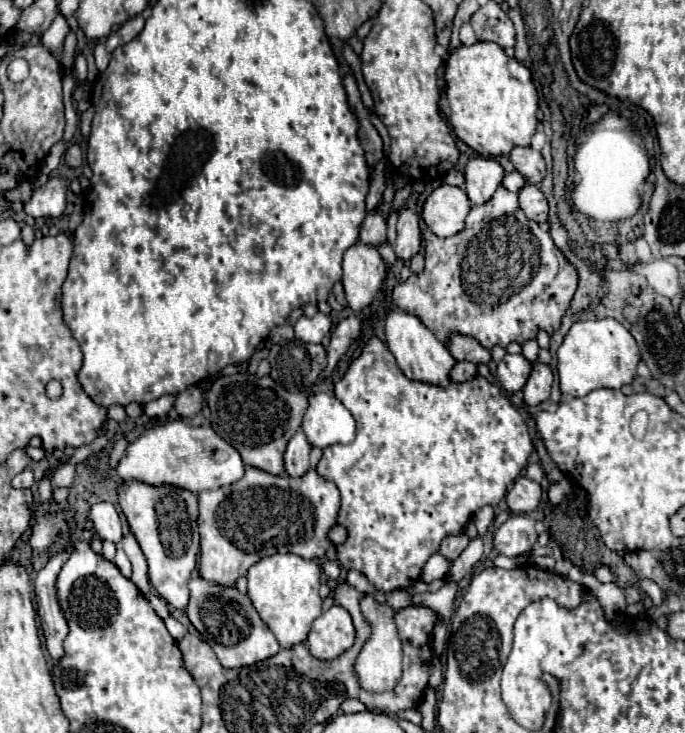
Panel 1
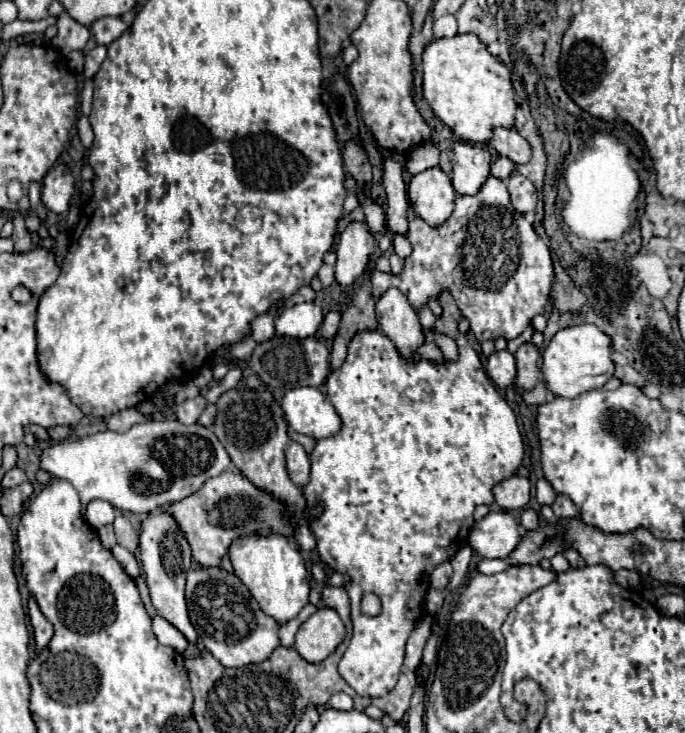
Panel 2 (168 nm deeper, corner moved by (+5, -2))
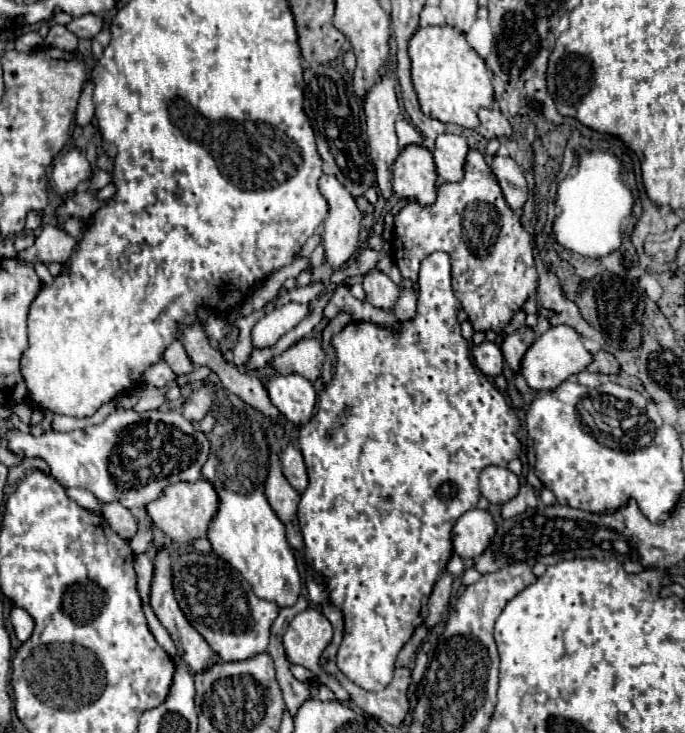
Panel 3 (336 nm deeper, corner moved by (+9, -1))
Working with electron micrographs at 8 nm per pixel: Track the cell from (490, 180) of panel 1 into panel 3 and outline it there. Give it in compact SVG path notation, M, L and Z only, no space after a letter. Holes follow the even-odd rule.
M443 133L437 137L437 145L433 151L439 181L459 183L465 173L465 155L469 153L469 143L463 135Z

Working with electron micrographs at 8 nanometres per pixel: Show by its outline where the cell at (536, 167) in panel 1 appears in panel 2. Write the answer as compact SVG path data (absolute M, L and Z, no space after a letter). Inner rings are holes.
M501 126L495 128L489 144L501 156L509 156L515 164L525 164L531 160L531 148L529 148L527 140L523 136L519 136L519 132L515 128L501 128Z

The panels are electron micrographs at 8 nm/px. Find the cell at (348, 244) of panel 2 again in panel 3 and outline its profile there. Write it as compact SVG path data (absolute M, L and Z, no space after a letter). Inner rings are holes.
M323 175L319 181L319 189L323 197L329 201L329 215L325 219L325 231L323 231L323 247L325 257L333 269L341 269L357 251L359 247L359 231L361 231L361 211L355 205L355 199L351 193L331 175Z

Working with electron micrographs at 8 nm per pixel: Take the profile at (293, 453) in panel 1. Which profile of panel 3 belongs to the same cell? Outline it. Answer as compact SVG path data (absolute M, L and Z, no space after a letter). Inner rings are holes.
M287 445L281 451L281 465L283 465L283 475L287 477L287 481L301 493L307 487L307 469L305 469L305 461L303 455L299 451L299 447L295 445Z

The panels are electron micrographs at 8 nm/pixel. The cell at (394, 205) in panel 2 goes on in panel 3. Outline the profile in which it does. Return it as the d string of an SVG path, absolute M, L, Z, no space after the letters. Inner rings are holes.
M389 73L383 75L383 81L377 83L375 87L371 87L367 91L365 97L365 115L367 115L367 137L369 137L369 149L371 149L371 159L375 163L375 171L377 171L377 187L381 191L381 195L389 201L393 197L393 159L397 159L399 155L399 147L397 147L397 135L395 135L395 121L401 115L401 109L397 105L397 95L395 95L395 81L391 79Z

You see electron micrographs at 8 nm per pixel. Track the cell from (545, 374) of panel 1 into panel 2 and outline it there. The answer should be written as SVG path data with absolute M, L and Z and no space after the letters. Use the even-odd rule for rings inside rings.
M525 342L517 348L515 360L517 360L517 378L515 384L531 390L539 380L539 350L533 346L533 342Z

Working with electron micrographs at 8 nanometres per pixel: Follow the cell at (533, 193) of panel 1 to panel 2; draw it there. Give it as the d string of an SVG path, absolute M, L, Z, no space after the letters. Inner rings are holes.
M513 172L513 176L509 176L505 180L509 194L511 194L511 204L517 212L525 214L525 212L533 212L535 204L537 204L537 192L535 186L529 178L525 178L519 172Z

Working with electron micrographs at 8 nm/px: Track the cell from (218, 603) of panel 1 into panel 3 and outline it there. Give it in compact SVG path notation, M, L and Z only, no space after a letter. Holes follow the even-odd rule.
M191 551L175 557L173 589L187 621L223 661L245 661L267 651L271 625L279 615L279 607L255 597L249 583L215 553L203 555Z

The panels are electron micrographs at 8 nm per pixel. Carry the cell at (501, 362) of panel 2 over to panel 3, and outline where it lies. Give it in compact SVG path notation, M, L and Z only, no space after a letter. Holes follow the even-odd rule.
M483 341L473 347L473 361L487 377L497 377L503 373L503 353L495 343Z

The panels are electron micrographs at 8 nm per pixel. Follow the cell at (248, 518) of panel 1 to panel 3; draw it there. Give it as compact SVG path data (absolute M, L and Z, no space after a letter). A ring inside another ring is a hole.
M199 479L195 483L181 481L169 485L157 501L147 505L147 513L151 521L173 541L177 541L179 545L191 545L195 539L207 537L209 523L213 521L213 515L217 515L217 507L219 507L219 499L215 487L207 479Z

